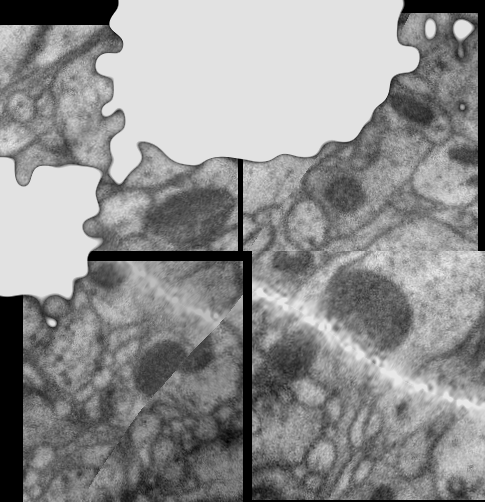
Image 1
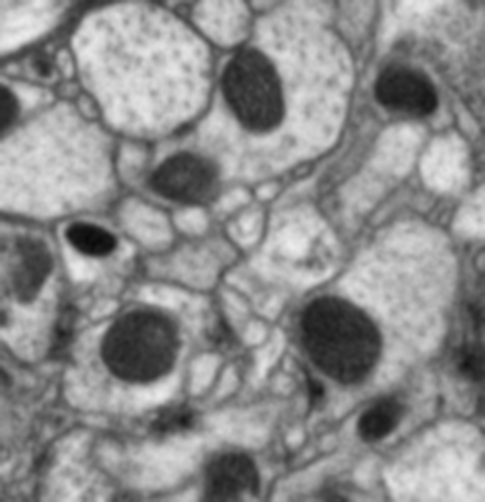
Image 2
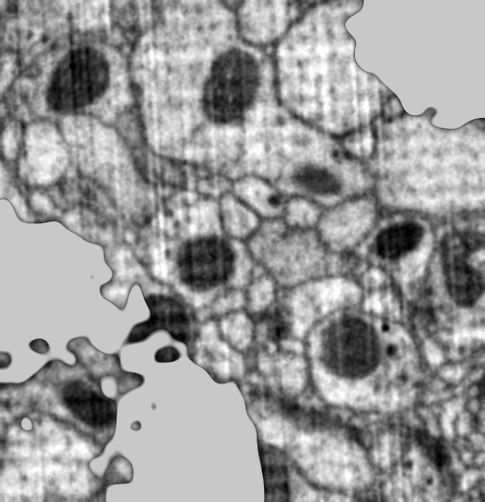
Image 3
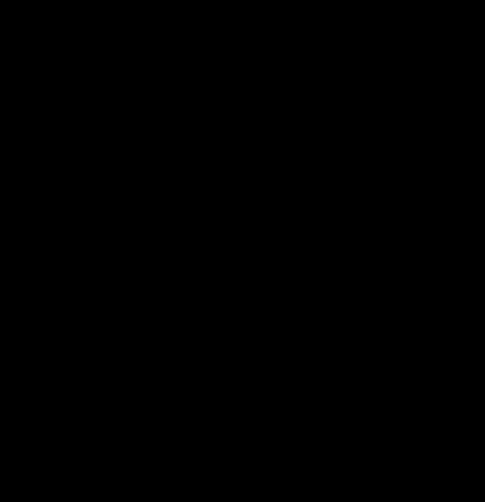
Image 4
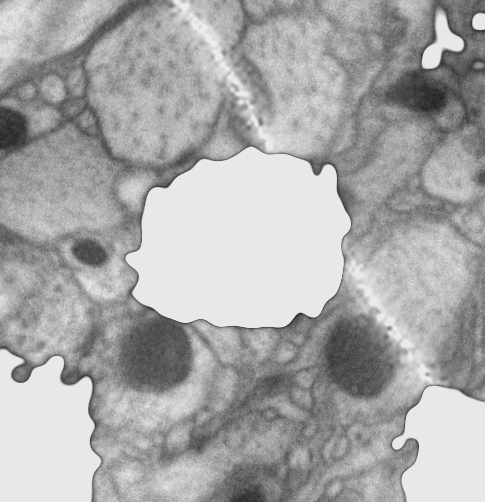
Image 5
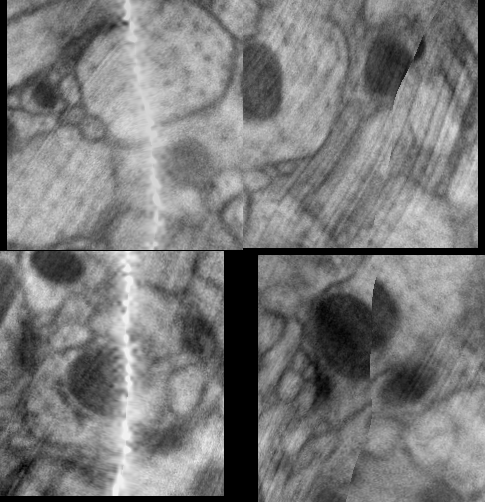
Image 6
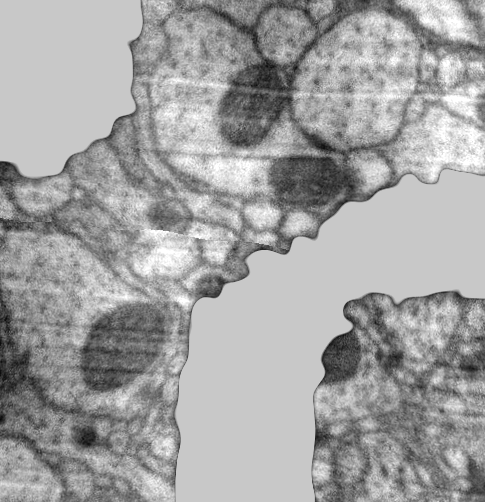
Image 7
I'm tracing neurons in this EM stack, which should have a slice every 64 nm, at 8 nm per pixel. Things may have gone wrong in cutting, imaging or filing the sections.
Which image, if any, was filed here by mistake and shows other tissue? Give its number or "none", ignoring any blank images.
none

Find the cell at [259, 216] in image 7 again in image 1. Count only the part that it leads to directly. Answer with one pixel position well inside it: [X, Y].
[233, 244]

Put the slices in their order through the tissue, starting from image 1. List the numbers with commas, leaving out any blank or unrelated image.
1, 5, 7, 2, 6, 3

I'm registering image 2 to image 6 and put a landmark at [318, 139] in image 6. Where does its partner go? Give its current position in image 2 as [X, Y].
[331, 139]

